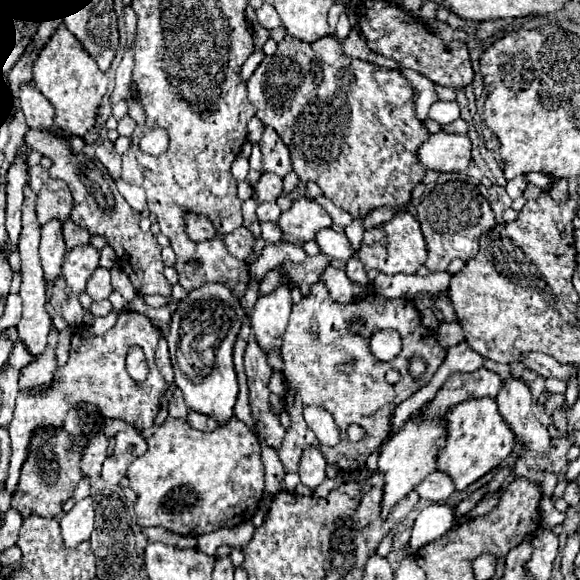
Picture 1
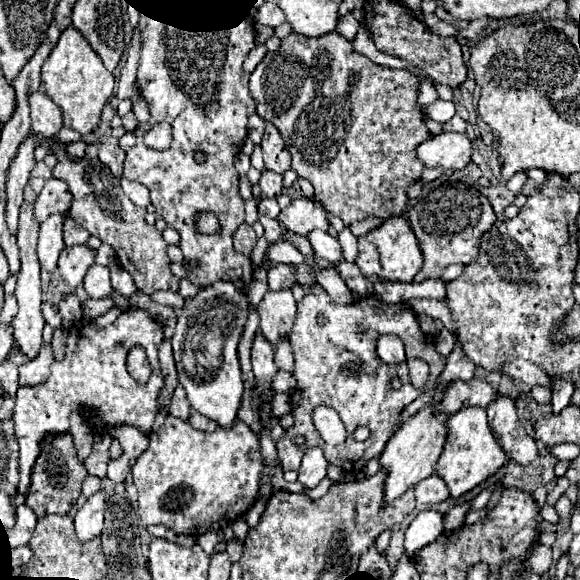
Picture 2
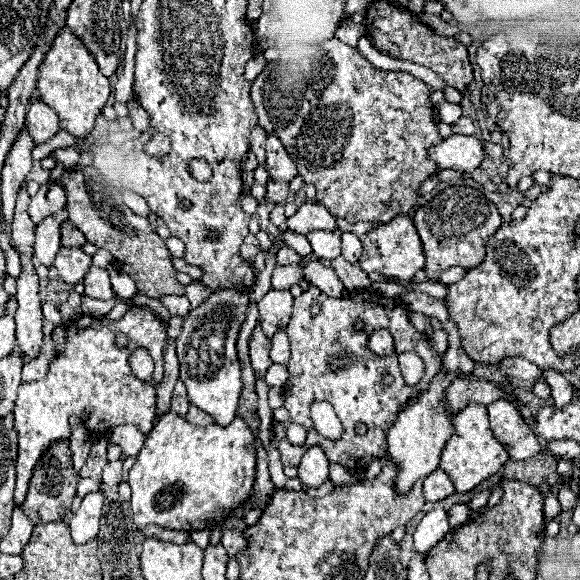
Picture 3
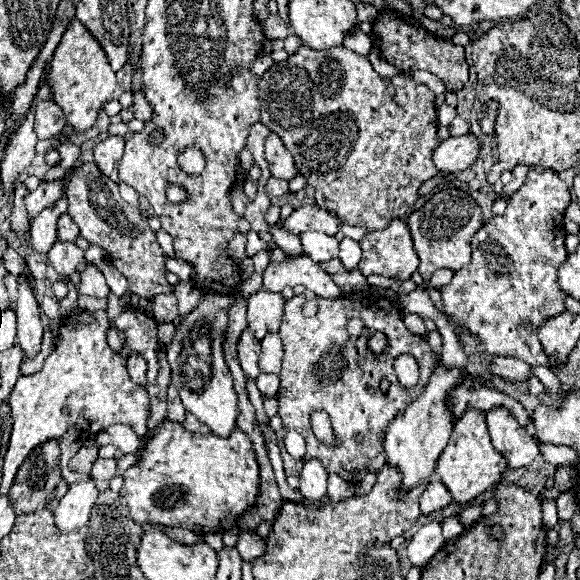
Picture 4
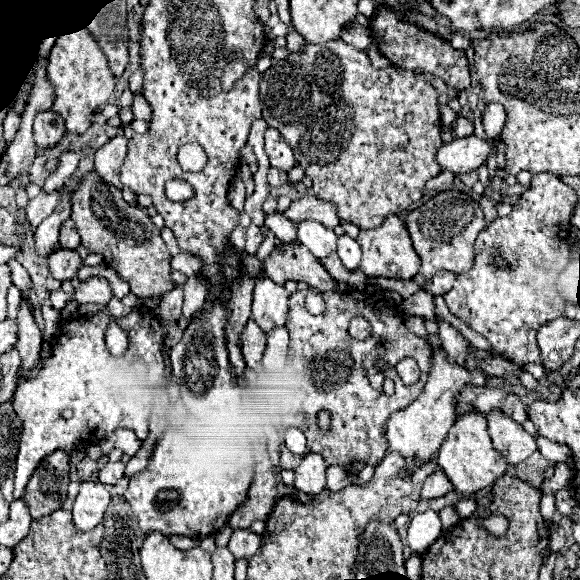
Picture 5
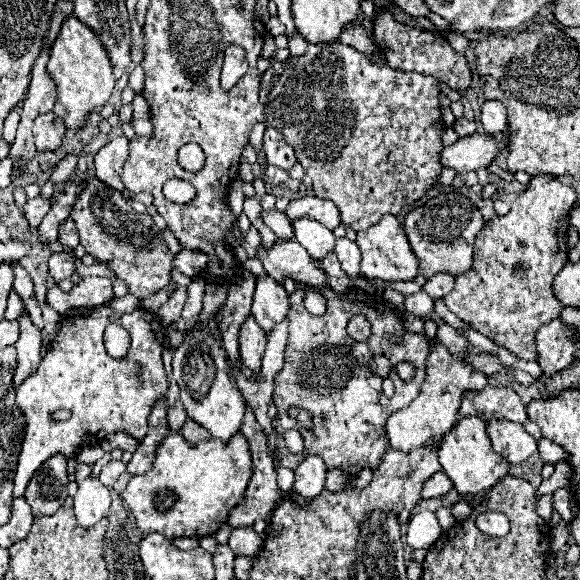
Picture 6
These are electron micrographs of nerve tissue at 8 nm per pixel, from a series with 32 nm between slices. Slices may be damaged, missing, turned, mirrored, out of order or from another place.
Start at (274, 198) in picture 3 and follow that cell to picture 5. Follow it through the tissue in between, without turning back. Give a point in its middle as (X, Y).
(276, 179)

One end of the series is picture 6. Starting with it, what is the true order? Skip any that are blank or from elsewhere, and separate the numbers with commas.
6, 5, 4, 3, 2, 1

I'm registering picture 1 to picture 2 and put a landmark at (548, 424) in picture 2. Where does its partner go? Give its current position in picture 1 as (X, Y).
(561, 411)

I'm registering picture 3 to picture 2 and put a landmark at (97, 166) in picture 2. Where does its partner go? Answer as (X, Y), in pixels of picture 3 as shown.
(94, 171)

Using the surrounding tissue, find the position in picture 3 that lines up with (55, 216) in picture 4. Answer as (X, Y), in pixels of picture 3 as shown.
(58, 223)

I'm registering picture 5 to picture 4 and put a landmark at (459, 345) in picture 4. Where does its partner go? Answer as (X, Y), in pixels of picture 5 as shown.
(460, 347)

